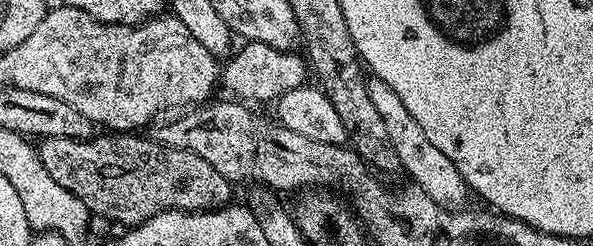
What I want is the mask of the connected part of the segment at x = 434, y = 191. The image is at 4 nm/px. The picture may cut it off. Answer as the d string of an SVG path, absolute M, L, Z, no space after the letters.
M372 76L367 79L366 89L368 96L372 99L372 104L380 113L380 118L387 127L388 138L392 141L392 146L396 149L397 157L400 158L401 166L405 175L413 183L420 186L422 190L433 201L442 207L460 208L466 198L470 196L469 188L463 180L463 176L456 170L455 164L424 135L424 130L416 123L416 118L408 114L408 108L402 103L400 96L382 79Z

